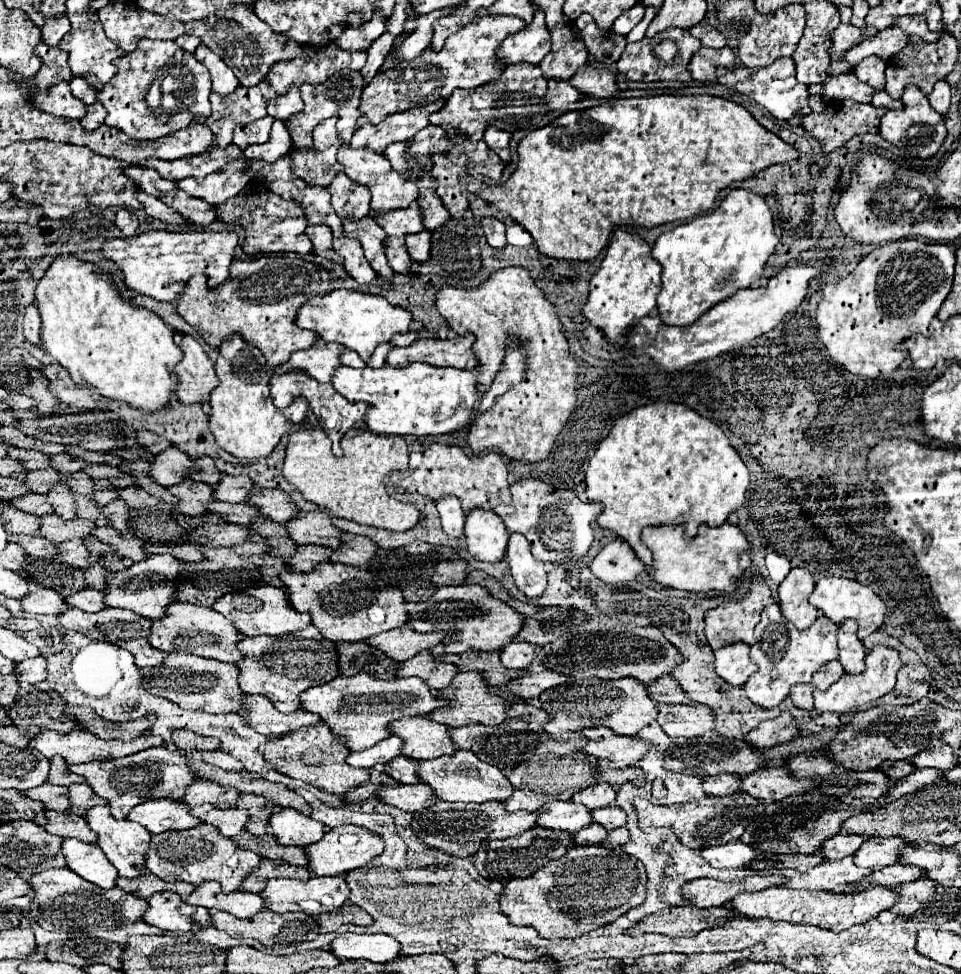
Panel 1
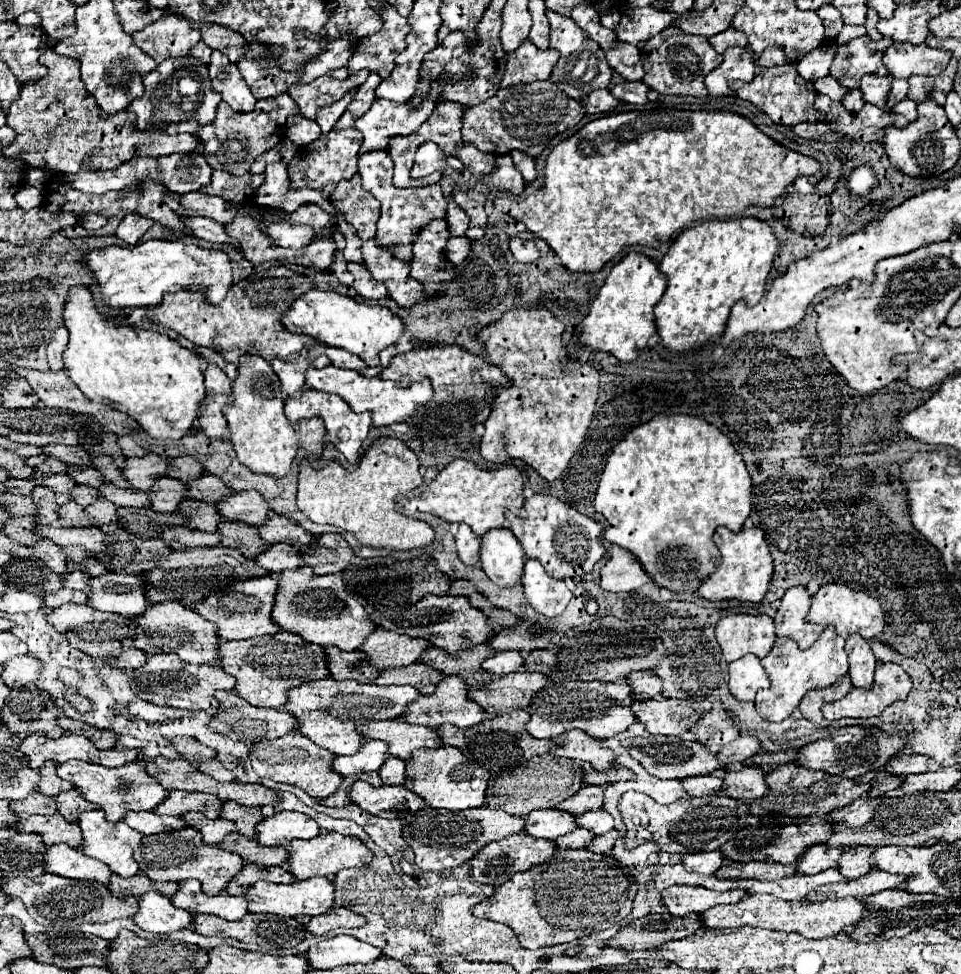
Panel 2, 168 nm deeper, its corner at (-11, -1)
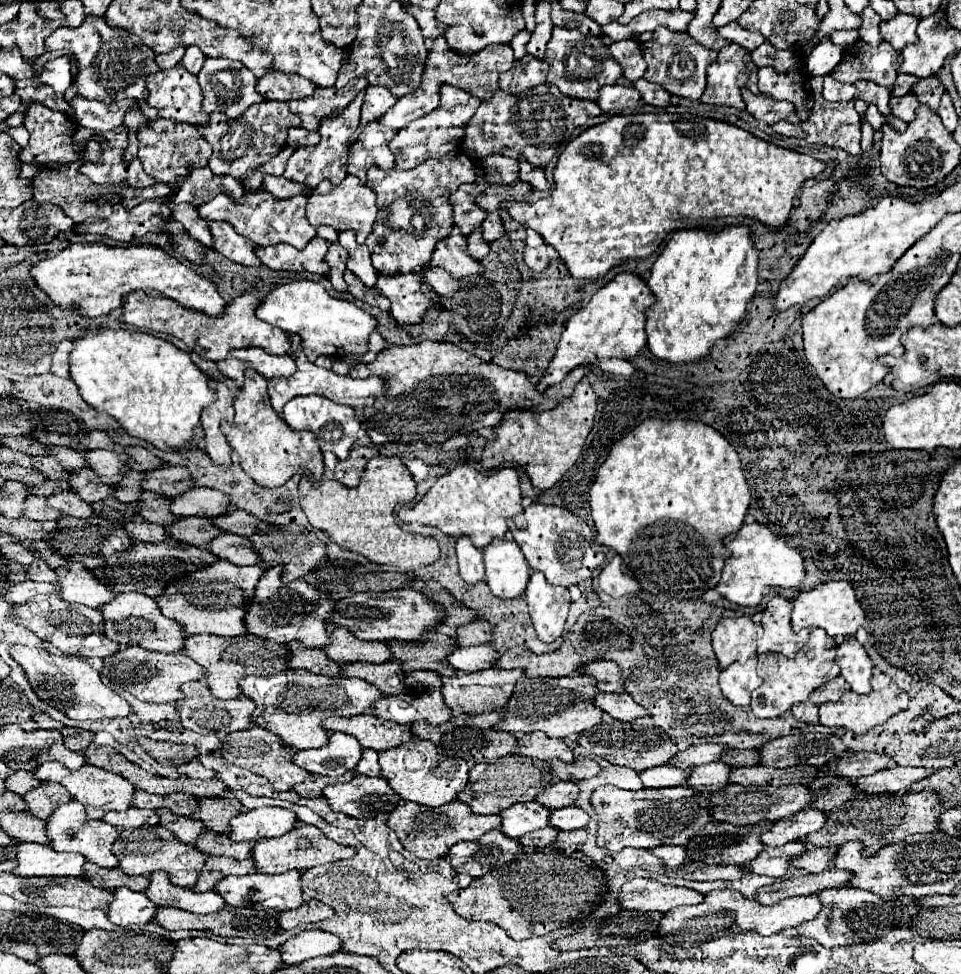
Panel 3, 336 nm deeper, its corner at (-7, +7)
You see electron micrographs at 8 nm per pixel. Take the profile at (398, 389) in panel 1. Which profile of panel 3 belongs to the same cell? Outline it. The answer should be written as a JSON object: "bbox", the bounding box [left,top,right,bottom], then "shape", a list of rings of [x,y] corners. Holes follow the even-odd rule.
{"bbox":[268,351,386,415],"shape":[[[302,351],[296,353],[296,365],[298,365],[298,371],[288,377],[288,379],[270,379],[268,381],[268,393],[270,393],[270,401],[272,401],[272,407],[282,415],[282,407],[292,399],[292,397],[298,397],[298,395],[322,395],[322,397],[328,397],[340,405],[348,405],[352,407],[354,411],[362,411],[366,407],[372,407],[374,401],[382,395],[386,395],[386,383],[378,377],[366,377],[366,379],[352,379],[350,375],[338,375],[334,373],[332,369],[324,369],[324,367],[318,367],[316,363],[308,361],[306,355]]]}

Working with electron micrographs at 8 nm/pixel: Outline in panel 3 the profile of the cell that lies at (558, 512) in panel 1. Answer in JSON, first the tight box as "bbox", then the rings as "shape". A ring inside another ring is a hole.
{"bbox":[512,503,606,587],"shape":[[[530,503],[524,509],[524,517],[528,525],[524,529],[512,529],[512,537],[522,549],[528,565],[542,571],[550,583],[564,587],[576,585],[588,579],[592,571],[604,563],[606,555],[594,543],[594,531],[590,525],[568,509],[546,503]]]}

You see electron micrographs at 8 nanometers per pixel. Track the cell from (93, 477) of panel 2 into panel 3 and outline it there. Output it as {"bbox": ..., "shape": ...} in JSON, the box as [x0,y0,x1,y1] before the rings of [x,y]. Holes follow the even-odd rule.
{"bbox":[34,455,72,481],"shape":[[[44,455],[44,457],[36,457],[34,459],[34,469],[38,469],[42,475],[46,475],[48,479],[58,479],[58,481],[68,481],[72,471],[64,469],[60,465],[60,461],[56,457]]]}

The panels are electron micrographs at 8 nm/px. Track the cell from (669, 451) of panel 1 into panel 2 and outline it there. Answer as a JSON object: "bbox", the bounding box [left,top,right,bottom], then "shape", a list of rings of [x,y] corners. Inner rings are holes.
{"bbox":[594,415,752,593],"shape":[[[656,415],[652,421],[644,423],[644,425],[638,425],[632,429],[630,435],[624,437],[622,443],[618,443],[612,451],[612,455],[608,457],[606,461],[606,467],[600,475],[600,485],[598,485],[598,491],[596,491],[596,497],[594,497],[594,509],[596,513],[604,515],[606,519],[606,529],[602,533],[602,539],[608,541],[608,543],[614,543],[626,551],[630,551],[638,561],[640,565],[644,567],[644,571],[652,577],[654,585],[658,587],[664,587],[664,589],[670,589],[670,591],[676,591],[676,593],[682,593],[682,591],[696,591],[706,577],[710,577],[716,567],[720,565],[720,551],[718,547],[712,543],[712,535],[716,531],[716,527],[724,525],[728,527],[730,531],[738,533],[746,521],[746,517],[750,515],[752,511],[752,479],[746,471],[746,465],[742,461],[742,457],[738,455],[738,451],[732,447],[730,439],[720,433],[718,427],[706,423],[702,417],[690,417],[690,415]]]}

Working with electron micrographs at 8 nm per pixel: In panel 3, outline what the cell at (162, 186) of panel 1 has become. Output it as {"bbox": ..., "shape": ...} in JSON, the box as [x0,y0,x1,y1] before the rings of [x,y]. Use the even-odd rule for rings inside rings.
{"bbox":[198,191,316,249],"shape":[[[248,191],[242,199],[234,201],[230,195],[216,195],[208,203],[198,205],[198,213],[206,221],[226,221],[238,235],[254,241],[256,245],[288,243],[296,249],[304,249],[306,243],[316,235],[316,229],[306,219],[306,197],[296,195],[290,199],[274,199],[268,191]]]}

